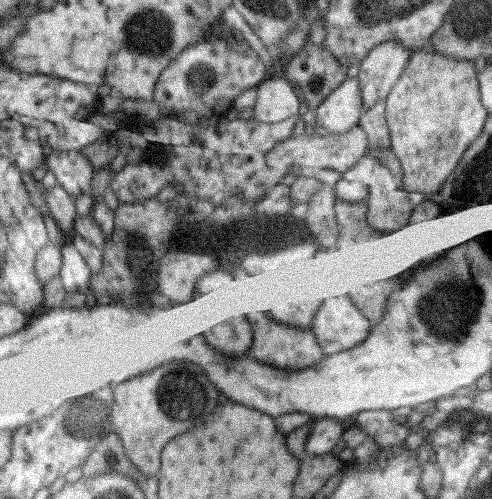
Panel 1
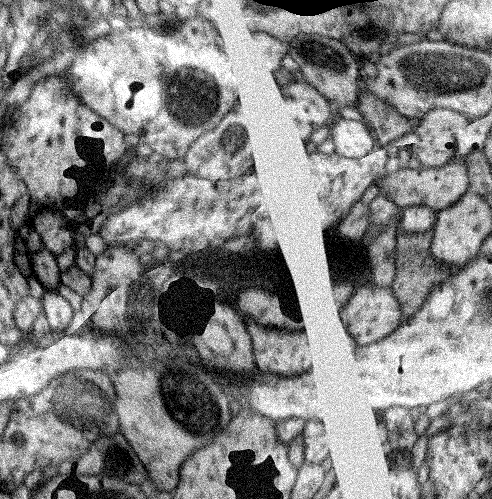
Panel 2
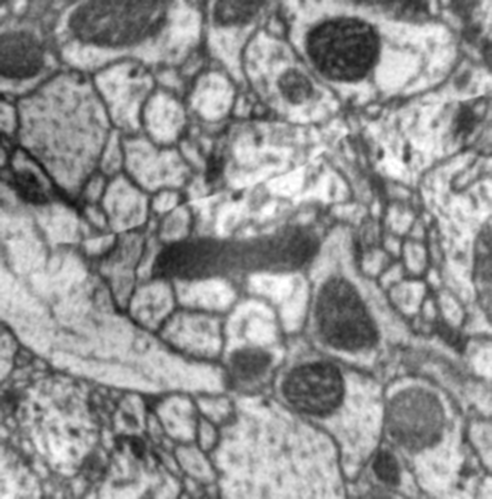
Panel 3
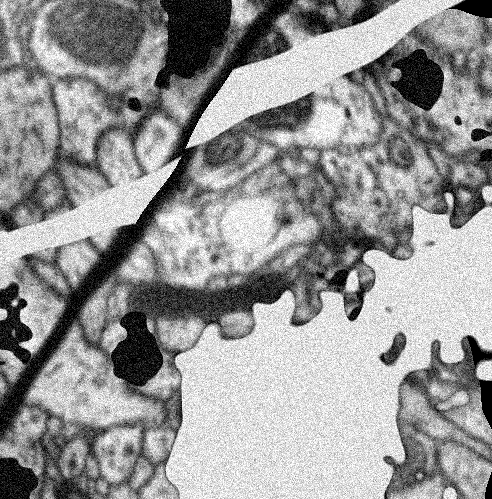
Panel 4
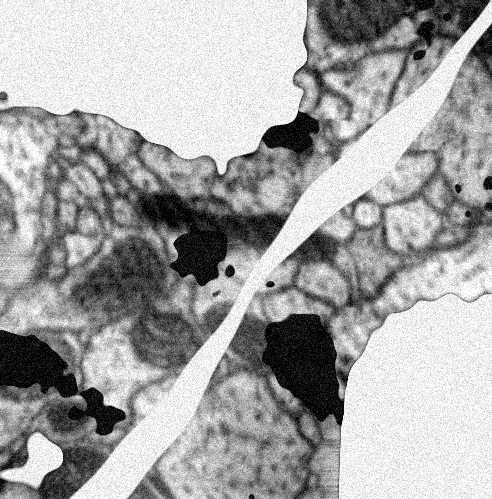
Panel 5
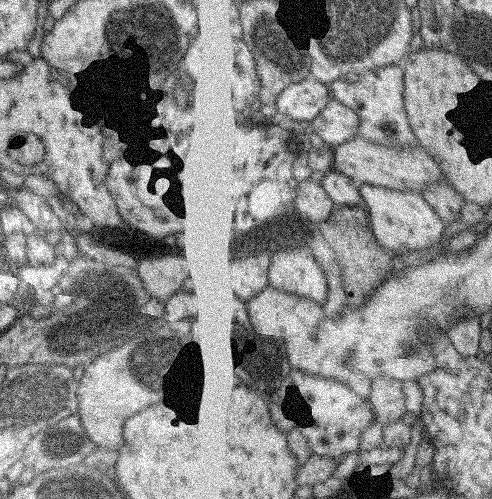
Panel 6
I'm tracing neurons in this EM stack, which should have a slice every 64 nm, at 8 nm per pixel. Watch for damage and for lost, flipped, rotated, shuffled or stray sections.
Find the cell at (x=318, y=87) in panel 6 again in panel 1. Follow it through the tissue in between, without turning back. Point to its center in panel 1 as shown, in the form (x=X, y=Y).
(x=276, y=104)

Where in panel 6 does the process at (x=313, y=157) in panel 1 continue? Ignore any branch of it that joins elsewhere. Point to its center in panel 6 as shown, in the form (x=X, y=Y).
(x=367, y=162)

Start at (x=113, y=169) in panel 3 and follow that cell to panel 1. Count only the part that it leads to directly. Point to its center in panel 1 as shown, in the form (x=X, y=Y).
(x=374, y=122)

